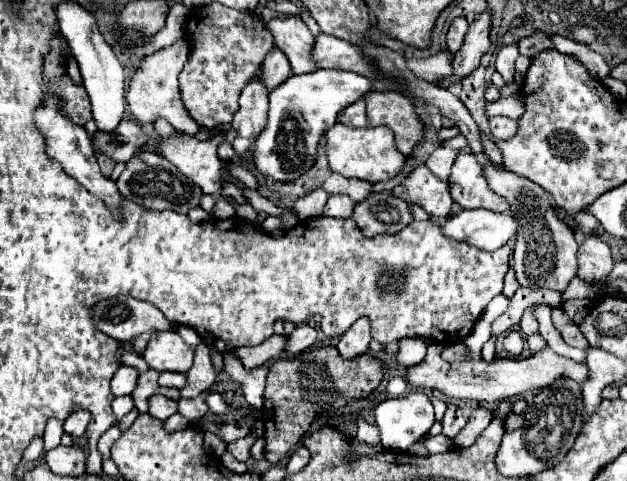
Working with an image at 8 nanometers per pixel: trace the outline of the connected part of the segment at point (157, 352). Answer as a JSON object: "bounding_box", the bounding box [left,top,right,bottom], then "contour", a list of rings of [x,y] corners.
{"bounding_box":[142,330,194,372],"contour":[[[176,330],[152,334],[142,356],[156,372],[188,372],[194,364],[194,348],[188,346]]]}

